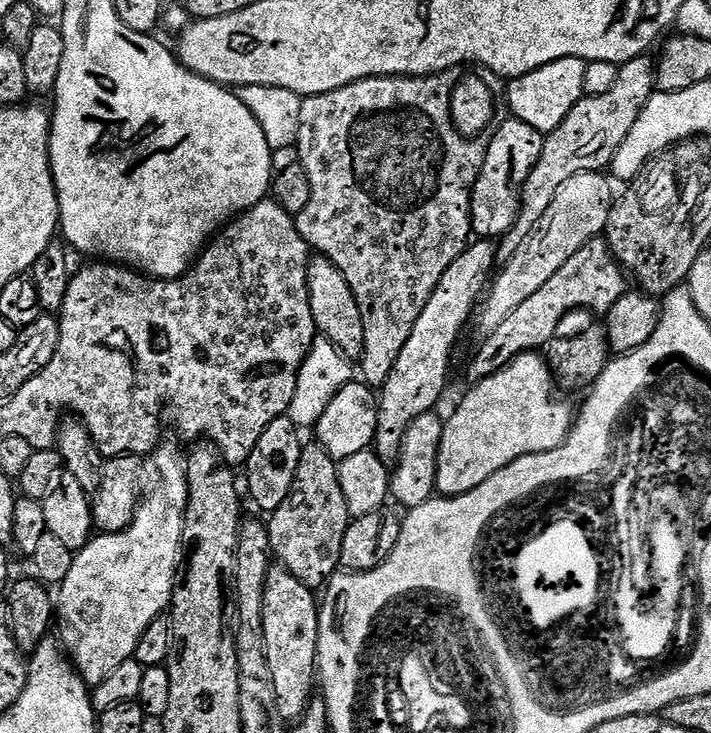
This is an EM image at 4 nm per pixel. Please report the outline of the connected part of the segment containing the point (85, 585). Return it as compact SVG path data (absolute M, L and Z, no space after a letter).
M161 447L154 456L154 459L156 459L156 472L160 475L160 481L145 496L143 493L142 499L137 503L136 512L132 515L132 521L128 523L128 527L123 528L121 532L100 534L89 540L87 546L81 548L79 552L73 555L70 574L66 574L66 578L58 585L58 599L54 604L54 620L57 625L60 623L58 639L64 651L67 652L69 660L75 666L76 671L80 673L85 684L89 686L106 682L108 675L120 666L122 662L135 657L138 638L142 638L142 630L146 630L146 626L150 626L150 622L154 622L154 618L165 615L166 609L172 602L172 589L176 587L176 574L182 555L180 547L182 546L182 534L184 533L184 515L188 505L188 477L181 457L179 460L170 449L163 448Z

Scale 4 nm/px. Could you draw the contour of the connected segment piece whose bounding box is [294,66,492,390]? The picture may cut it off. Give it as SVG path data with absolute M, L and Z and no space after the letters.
M466 66L451 68L445 72L435 72L433 76L375 76L374 78L359 80L350 86L342 86L333 92L318 94L317 96L305 96L301 102L301 122L298 126L294 148L295 151L300 151L298 163L305 168L306 177L309 178L309 201L306 204L306 208L295 217L296 229L300 237L308 243L309 249L315 250L319 255L326 257L330 262L334 262L334 266L340 271L342 278L346 278L346 282L358 302L358 310L362 310L362 338L364 339L364 349L360 352L358 376L363 383L367 384L368 387L373 390L383 388L386 378L390 378L390 370L394 370L394 362L398 362L398 354L402 354L402 346L406 346L406 341L410 339L410 333L414 331L414 322L418 322L418 314L422 314L422 310L426 310L426 302L430 302L430 294L434 294L434 286L438 286L438 281L442 278L442 274L446 274L446 270L450 267L450 262L454 262L454 258L458 258L458 254L464 252L464 249L468 247L474 236L470 219L470 193L472 185L476 183L478 174L486 162L486 150L490 150L492 138L484 138L484 140L478 142L478 134L465 135L461 129L460 132L456 129L456 116L452 113L452 103L454 103L454 98L456 98L456 82L458 82L458 76L460 76L460 80L462 80L464 74L466 74Z

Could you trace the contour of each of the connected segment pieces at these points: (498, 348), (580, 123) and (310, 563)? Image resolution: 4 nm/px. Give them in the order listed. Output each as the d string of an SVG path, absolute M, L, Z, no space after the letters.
M597 238L586 242L546 286L541 286L534 295L526 298L494 334L483 337L480 349L472 356L468 364L469 381L479 382L498 374L507 364L514 362L524 352L536 352L543 349L556 337L558 322L566 318L568 312L587 310L593 314L606 314L630 290L630 280L623 268L608 248L608 241Z
M642 55L619 65L618 79L610 90L606 90L606 94L585 95L576 103L574 110L562 118L562 126L545 135L542 154L534 170L530 170L530 178L526 178L520 195L520 213L516 225L506 235L499 237L497 261L514 258L518 246L522 246L522 242L530 238L534 226L542 222L542 214L546 214L546 206L550 206L562 182L574 178L574 174L604 172L611 165L618 146L626 142L626 134L630 134L634 122L638 122L638 114L642 114L646 102L650 102L653 92L657 91L656 69L653 61L648 59L647 55Z
M305 443L300 450L298 474L294 474L294 486L278 510L274 510L266 520L271 555L278 559L279 567L285 568L298 582L307 588L320 587L340 568L342 538L350 523L346 498L338 482L338 464L319 443Z

